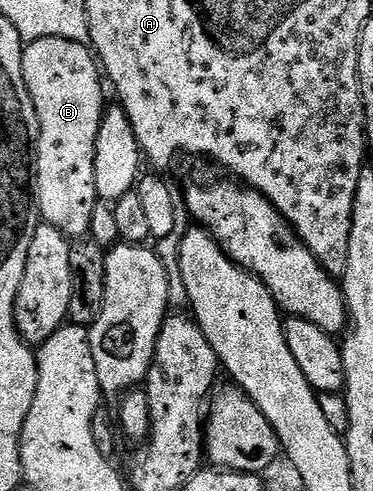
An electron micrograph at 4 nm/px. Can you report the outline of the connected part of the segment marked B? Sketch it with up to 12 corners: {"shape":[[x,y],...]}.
{"shape":[[25,44],[43,224],[87,238],[106,108],[88,45]]}

